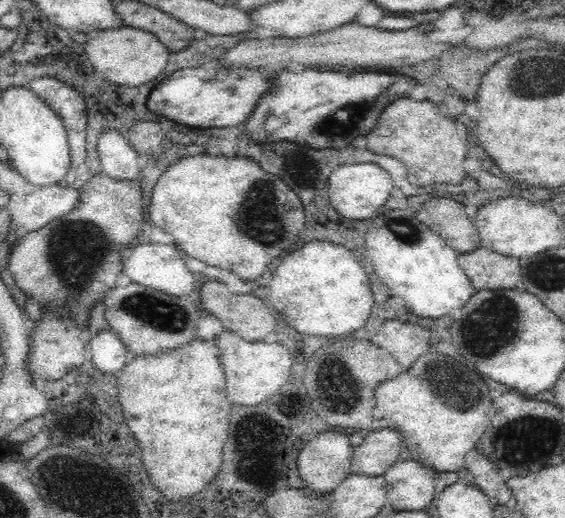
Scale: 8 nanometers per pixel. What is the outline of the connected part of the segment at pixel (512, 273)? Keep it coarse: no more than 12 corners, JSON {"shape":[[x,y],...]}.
{"shape":[[482,246],[457,255],[480,289],[516,289],[519,260]]}

